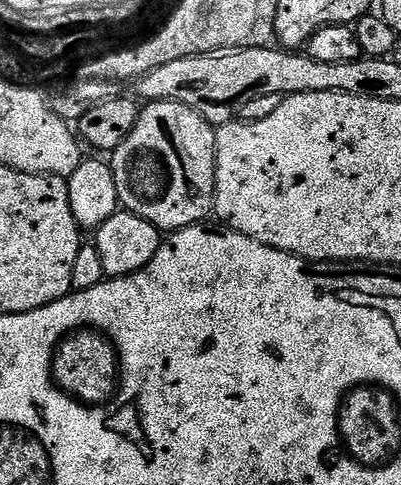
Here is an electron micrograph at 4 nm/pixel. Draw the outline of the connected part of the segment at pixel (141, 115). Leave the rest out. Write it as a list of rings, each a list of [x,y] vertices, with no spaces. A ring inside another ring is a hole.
[[[145,102],[139,108],[136,127],[108,161],[112,175],[116,175],[119,206],[163,231],[205,222],[214,207],[215,132],[215,126],[184,103]]]

